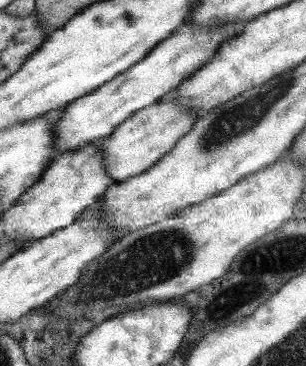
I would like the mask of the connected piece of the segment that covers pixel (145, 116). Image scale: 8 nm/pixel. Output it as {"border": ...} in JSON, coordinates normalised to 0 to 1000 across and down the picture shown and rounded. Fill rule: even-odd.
{"border":[[[572,249],[516,281],[451,303],[399,336],[369,369],[333,383],[327,399],[333,399],[346,473],[359,475],[373,495],[405,497],[484,470],[523,443],[523,434],[565,413],[595,372],[621,363],[654,314],[605,306],[598,290],[572,281],[569,265]]]}

